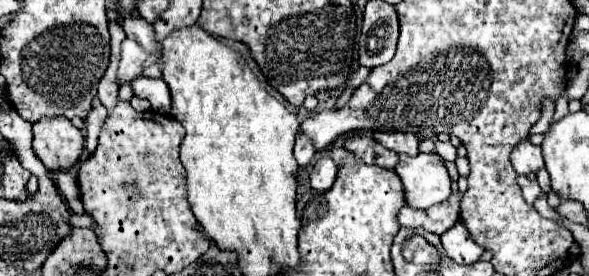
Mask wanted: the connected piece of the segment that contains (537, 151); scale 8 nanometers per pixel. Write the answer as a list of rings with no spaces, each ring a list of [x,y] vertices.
[[[528,139],[518,143],[518,147],[514,147],[512,155],[512,165],[516,169],[518,175],[530,175],[530,173],[538,173],[544,167],[544,157],[542,157],[542,147],[532,145]]]

